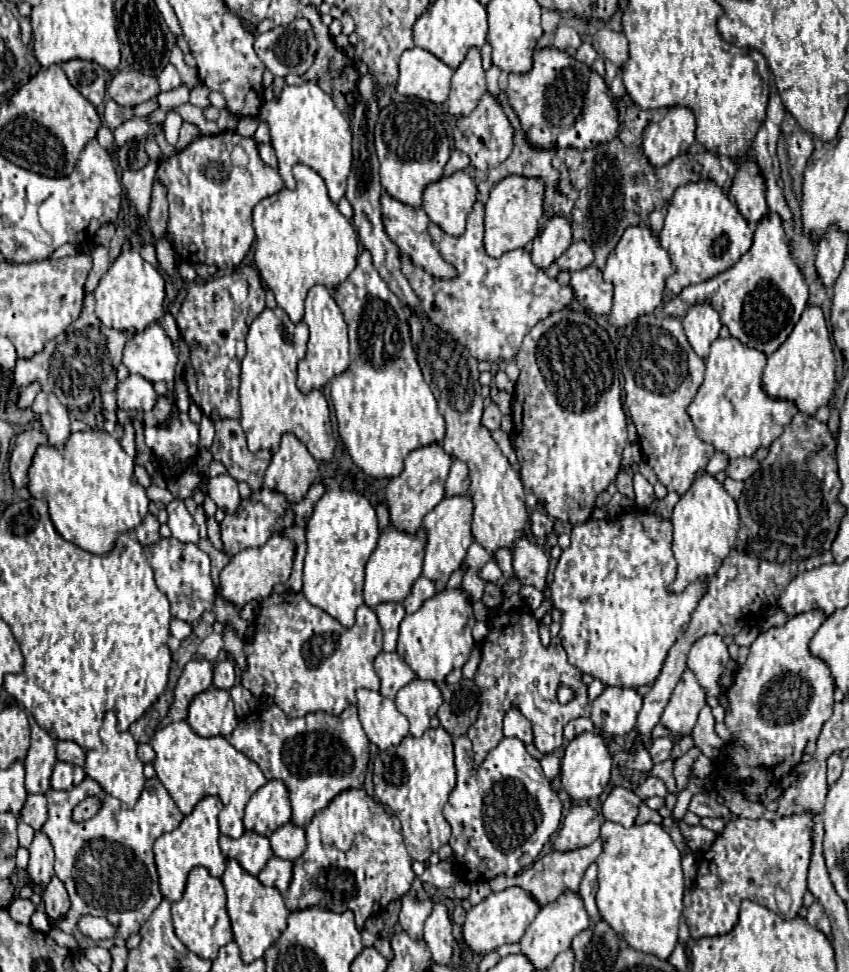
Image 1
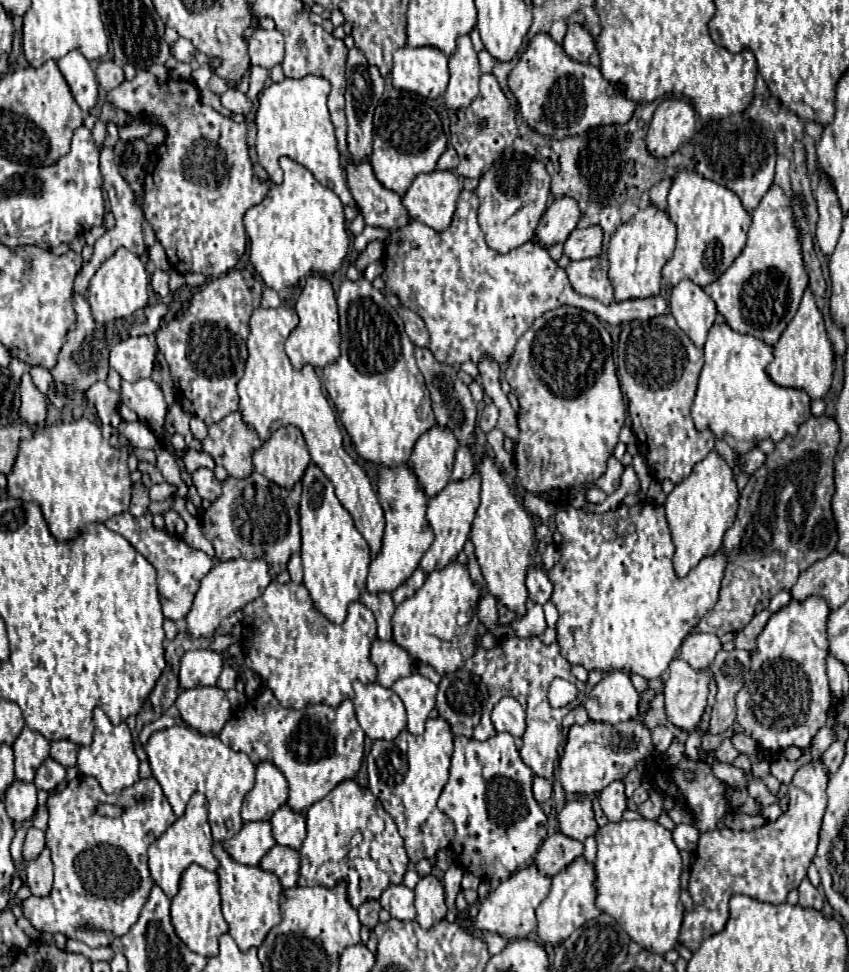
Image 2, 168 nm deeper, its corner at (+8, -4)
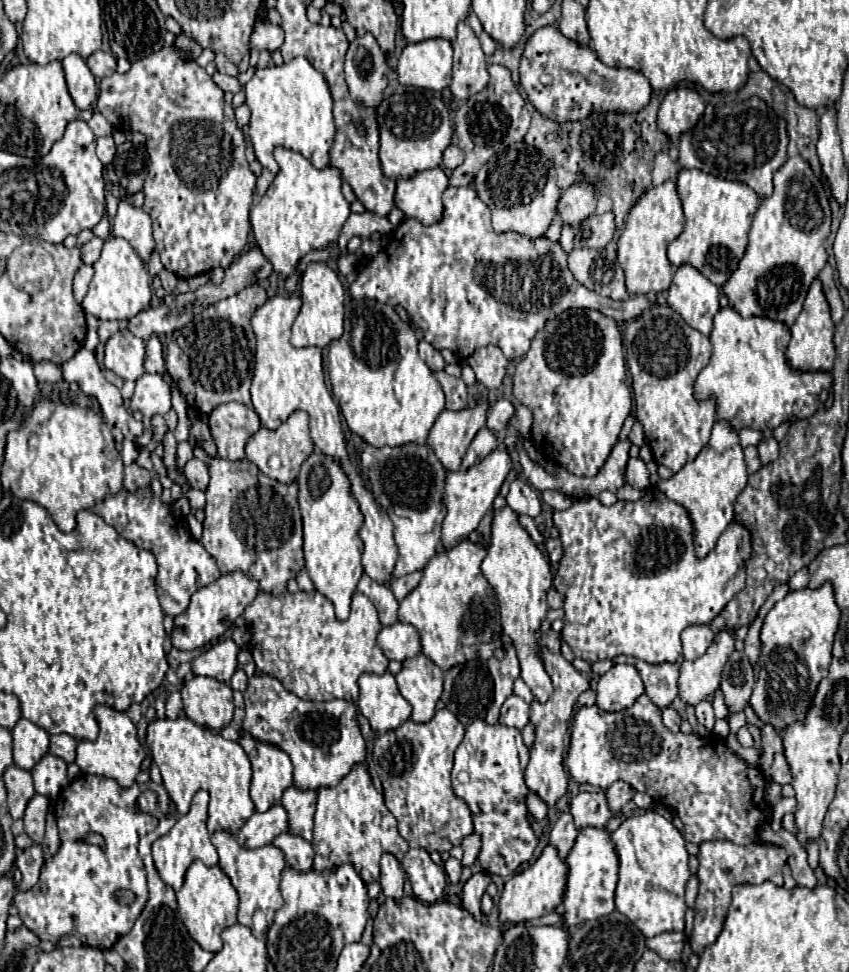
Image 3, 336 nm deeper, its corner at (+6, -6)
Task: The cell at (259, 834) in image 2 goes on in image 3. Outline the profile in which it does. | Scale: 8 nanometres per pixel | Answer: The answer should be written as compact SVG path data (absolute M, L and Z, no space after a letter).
M282 804L270 806L266 812L254 812L238 832L238 842L244 848L258 848L270 844L288 828L288 816Z

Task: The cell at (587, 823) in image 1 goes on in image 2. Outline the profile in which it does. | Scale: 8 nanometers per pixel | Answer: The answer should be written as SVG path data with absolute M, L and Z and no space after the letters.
M588 798L570 800L558 814L558 822L560 822L560 832L564 836L570 836L580 842L594 836L598 830L598 824L596 824L594 812L592 812L592 804Z

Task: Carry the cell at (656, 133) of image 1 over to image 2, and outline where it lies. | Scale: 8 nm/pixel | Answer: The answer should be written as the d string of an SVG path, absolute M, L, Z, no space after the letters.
M664 100L650 122L646 134L646 148L654 158L672 156L682 144L690 142L696 132L696 114L688 100Z

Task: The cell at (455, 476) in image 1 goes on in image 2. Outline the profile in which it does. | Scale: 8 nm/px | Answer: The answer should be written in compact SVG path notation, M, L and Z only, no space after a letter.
M458 448L456 450L456 460L454 460L454 468L452 468L452 482L460 482L460 480L468 480L474 474L474 458L468 452L468 448Z

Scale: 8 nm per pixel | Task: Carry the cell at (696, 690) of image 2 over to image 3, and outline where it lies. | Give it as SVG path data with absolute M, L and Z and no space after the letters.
M722 628L716 636L710 648L704 656L690 662L684 660L680 664L680 698L692 706L702 702L708 694L714 694L714 690L720 684L722 668L730 654L734 652L734 630Z

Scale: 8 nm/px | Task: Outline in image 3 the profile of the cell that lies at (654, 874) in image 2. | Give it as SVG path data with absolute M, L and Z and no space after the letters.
M646 810L640 816L626 818L612 834L620 858L620 874L616 886L616 910L632 920L648 938L670 930L684 930L684 888L690 878L686 842L678 828Z

